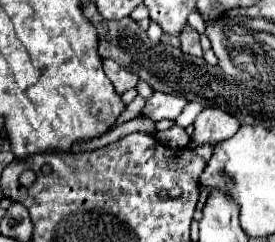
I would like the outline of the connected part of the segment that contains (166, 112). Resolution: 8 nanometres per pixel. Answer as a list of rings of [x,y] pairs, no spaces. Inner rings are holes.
[[[154,93],[148,103],[144,105],[142,115],[152,117],[152,121],[160,121],[160,119],[176,119],[182,109],[188,105],[190,101],[178,95],[170,95],[170,93]]]

